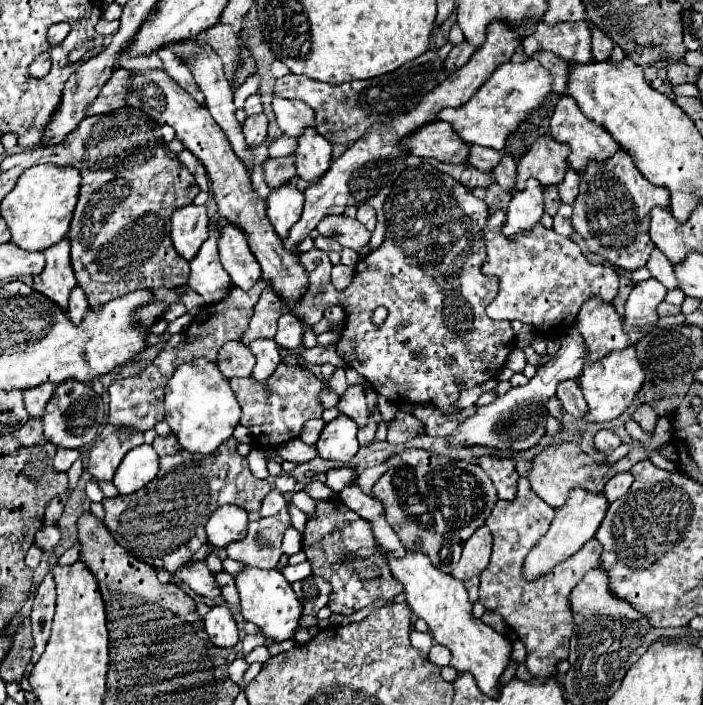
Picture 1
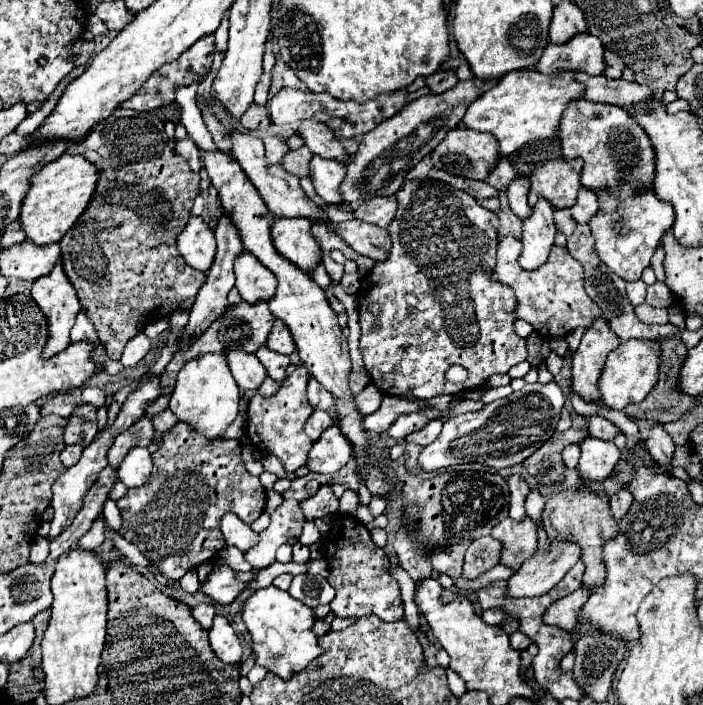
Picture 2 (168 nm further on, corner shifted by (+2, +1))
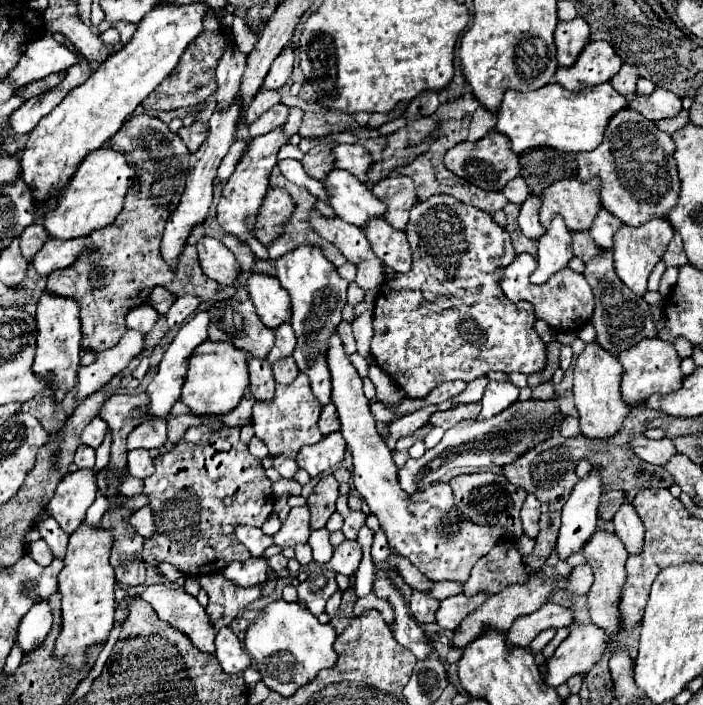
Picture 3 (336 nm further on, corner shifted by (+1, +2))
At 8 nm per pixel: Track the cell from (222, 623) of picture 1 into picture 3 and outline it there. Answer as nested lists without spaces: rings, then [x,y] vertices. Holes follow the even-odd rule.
[[[230,627],[218,629],[214,643],[216,643],[214,655],[226,673],[238,673],[238,671],[244,671],[246,667],[250,667],[250,655],[244,653],[242,643],[230,631]]]

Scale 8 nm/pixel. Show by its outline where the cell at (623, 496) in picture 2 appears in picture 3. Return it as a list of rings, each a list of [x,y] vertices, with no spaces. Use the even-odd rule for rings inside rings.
[[[624,503],[614,515],[614,531],[622,539],[628,553],[640,553],[644,541],[644,525],[632,503]]]

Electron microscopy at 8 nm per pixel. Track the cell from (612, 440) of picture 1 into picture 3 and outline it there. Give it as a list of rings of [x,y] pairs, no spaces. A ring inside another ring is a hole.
[[[592,465],[590,473],[574,485],[570,499],[562,509],[562,527],[556,541],[560,559],[578,553],[580,545],[584,545],[584,541],[588,541],[588,537],[596,531],[600,495],[602,495],[600,469]]]

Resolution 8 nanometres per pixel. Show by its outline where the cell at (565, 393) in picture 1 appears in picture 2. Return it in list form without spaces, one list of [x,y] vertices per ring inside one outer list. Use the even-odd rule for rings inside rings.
[[[591,416],[587,418],[587,424],[589,424],[589,432],[593,438],[601,438],[601,440],[613,440],[617,434],[621,434],[621,430],[611,424],[609,420],[601,418],[601,416]]]

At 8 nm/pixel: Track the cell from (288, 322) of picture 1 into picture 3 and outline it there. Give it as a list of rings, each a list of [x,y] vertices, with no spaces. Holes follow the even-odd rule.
[[[282,323],[282,325],[276,329],[276,343],[274,343],[274,347],[270,349],[266,361],[272,365],[272,363],[276,363],[278,359],[290,357],[292,351],[294,351],[294,345],[296,345],[296,337],[294,337],[294,331],[292,331],[290,323]]]

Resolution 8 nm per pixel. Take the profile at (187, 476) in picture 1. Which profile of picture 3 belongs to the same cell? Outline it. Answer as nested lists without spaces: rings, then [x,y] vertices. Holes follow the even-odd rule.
[[[206,425],[204,427],[190,427],[184,433],[184,437],[174,445],[174,449],[170,453],[162,453],[162,455],[158,455],[154,459],[156,471],[148,479],[144,479],[144,493],[148,495],[148,499],[150,499],[148,505],[150,505],[152,513],[154,513],[154,535],[148,537],[148,539],[144,539],[144,549],[142,549],[142,559],[146,563],[156,565],[156,563],[166,561],[166,563],[178,567],[184,575],[206,575],[206,573],[220,573],[220,569],[224,569],[224,565],[228,565],[228,561],[246,561],[246,559],[250,559],[248,549],[244,549],[236,541],[236,537],[232,537],[232,527],[236,527],[236,525],[254,525],[254,527],[260,527],[268,519],[268,515],[272,513],[274,495],[272,495],[272,489],[270,489],[272,487],[272,481],[264,475],[264,467],[262,467],[260,459],[256,459],[256,457],[250,455],[248,445],[240,441],[238,433],[240,433],[240,427],[226,427],[226,425],[220,431],[212,431]]]

